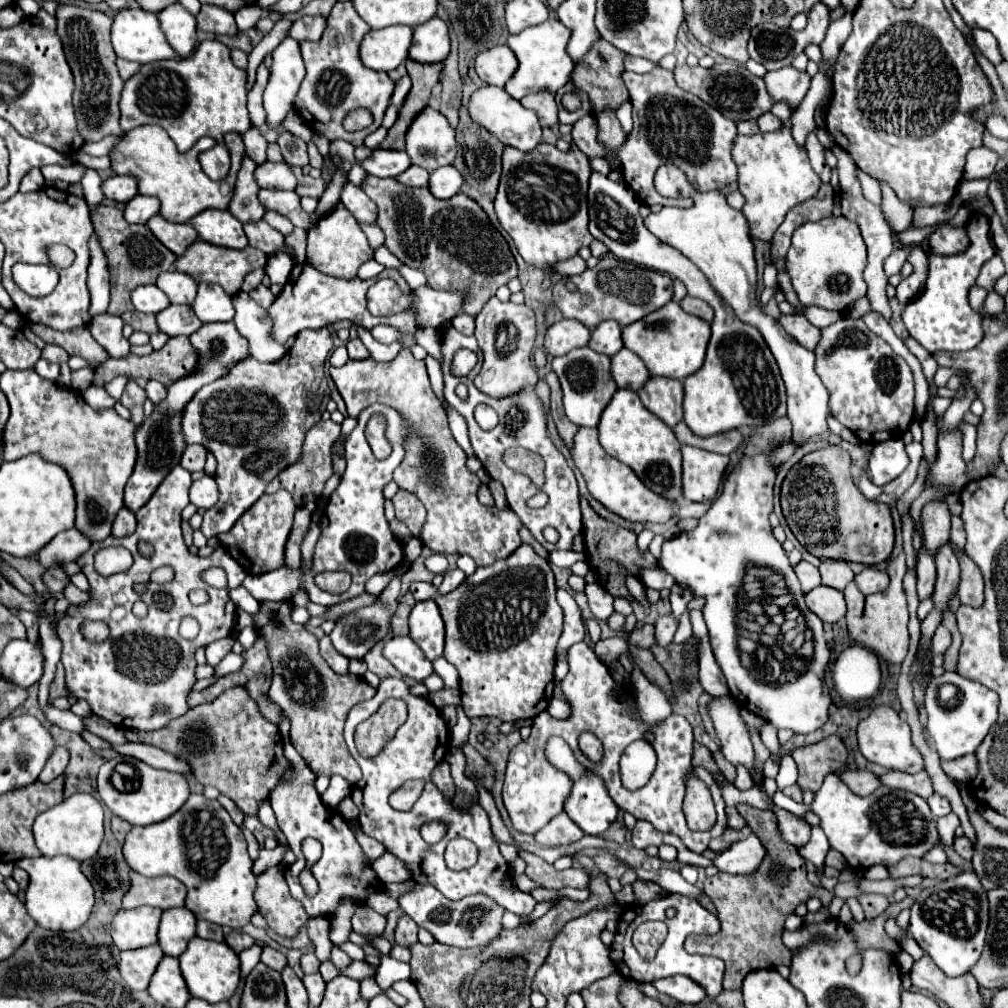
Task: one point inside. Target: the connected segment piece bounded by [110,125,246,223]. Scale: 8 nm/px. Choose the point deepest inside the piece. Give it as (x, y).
(177, 179)

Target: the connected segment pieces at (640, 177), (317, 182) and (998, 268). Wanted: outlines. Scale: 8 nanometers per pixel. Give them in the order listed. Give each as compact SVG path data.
M660 65L644 75L624 71L622 79L634 105L634 129L618 151L618 157L624 167L624 181L634 189L642 203L672 207L692 205L692 199L668 199L654 189L654 175L658 167L666 163L680 167L696 191L724 189L738 179L738 171L730 155L730 145L736 135L734 121L726 119L718 109L710 107L696 95L682 91L674 83L674 75Z
M292 167L292 169L294 169L294 175L296 175L296 179L298 179L296 193L298 193L300 197L310 195L310 197L320 199L322 193L324 193L324 189L326 189L326 181L324 181L324 179L312 179L310 175L304 175L300 167Z
M995 254L990 260L982 265L980 275L978 275L978 279L976 279L976 285L984 287L986 291L992 291L996 279L1002 277L1005 273L1005 266L1000 255Z

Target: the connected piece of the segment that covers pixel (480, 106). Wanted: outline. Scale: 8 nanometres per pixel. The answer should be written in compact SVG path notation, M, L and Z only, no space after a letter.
M488 85L488 87L478 89L470 97L470 115L478 125L488 127L488 131L492 131L504 145L512 145L520 151L532 151L540 143L542 129L540 129L540 123L536 119L536 113L522 107L522 103L512 99L502 87Z

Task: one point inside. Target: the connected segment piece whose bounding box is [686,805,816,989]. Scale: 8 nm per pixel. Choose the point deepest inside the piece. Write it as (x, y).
(752, 908)

